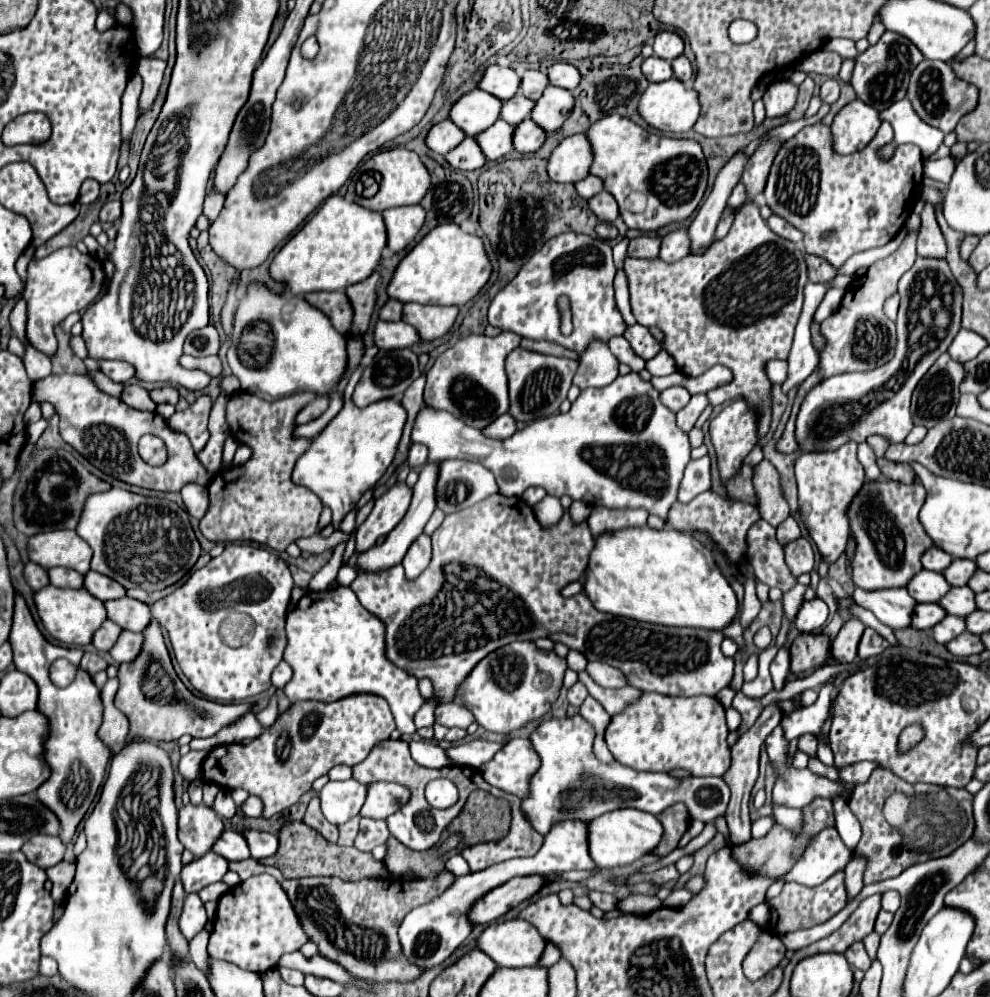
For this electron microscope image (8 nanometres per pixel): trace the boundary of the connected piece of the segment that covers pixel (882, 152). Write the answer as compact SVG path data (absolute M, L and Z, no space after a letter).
M908 99L892 103L888 109L880 111L880 119L888 121L894 129L894 140L879 150L879 156L889 159L895 148L901 143L914 143L922 149L924 157L930 157L944 139L944 133L924 123L916 113L912 111L912 105Z

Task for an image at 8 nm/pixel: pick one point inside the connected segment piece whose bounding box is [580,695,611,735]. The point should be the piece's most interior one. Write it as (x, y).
(591, 710)

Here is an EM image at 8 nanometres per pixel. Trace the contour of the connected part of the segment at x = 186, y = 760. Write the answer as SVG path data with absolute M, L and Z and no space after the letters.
M190 751L190 753L186 753L180 759L178 771L184 775L186 781L194 781L198 777L198 771L200 771L200 765L202 765L204 755L208 755L208 751Z

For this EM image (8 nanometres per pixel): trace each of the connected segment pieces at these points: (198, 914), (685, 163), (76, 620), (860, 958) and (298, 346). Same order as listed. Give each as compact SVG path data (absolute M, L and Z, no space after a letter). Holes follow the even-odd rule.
M190 893L184 901L184 911L180 915L180 931L186 937L186 941L192 941L192 937L196 937L204 929L206 921L208 917L204 903L200 901L198 893Z
M620 115L602 117L588 127L586 137L594 153L590 173L604 181L604 189L616 199L620 217L628 229L656 231L668 223L684 221L702 201L708 167L702 147L696 141L648 133ZM634 193L644 195L644 209L634 209Z
M46 585L44 589L38 589L34 593L34 603L46 631L66 645L88 645L92 641L94 631L106 621L106 609L102 601L92 597L86 589L60 589Z
M856 941L852 947L848 947L848 951L846 951L844 955L846 955L848 963L850 963L852 967L856 967L856 969L866 971L866 969L872 965L872 961L870 961L870 957L868 957L862 941Z
M250 285L248 295L242 299L236 315L234 315L234 331L232 331L232 347L228 349L228 365L232 373L238 377L242 391L254 393L266 401L282 399L294 393L316 393L316 397L328 397L329 408L320 419L300 425L294 431L294 437L316 437L331 421L344 405L344 397L340 391L340 381L346 373L348 359L346 359L346 337L340 337L336 329L332 329L332 323L324 313L320 313L316 307L308 305L304 299L284 299L282 295L268 293L262 285Z

